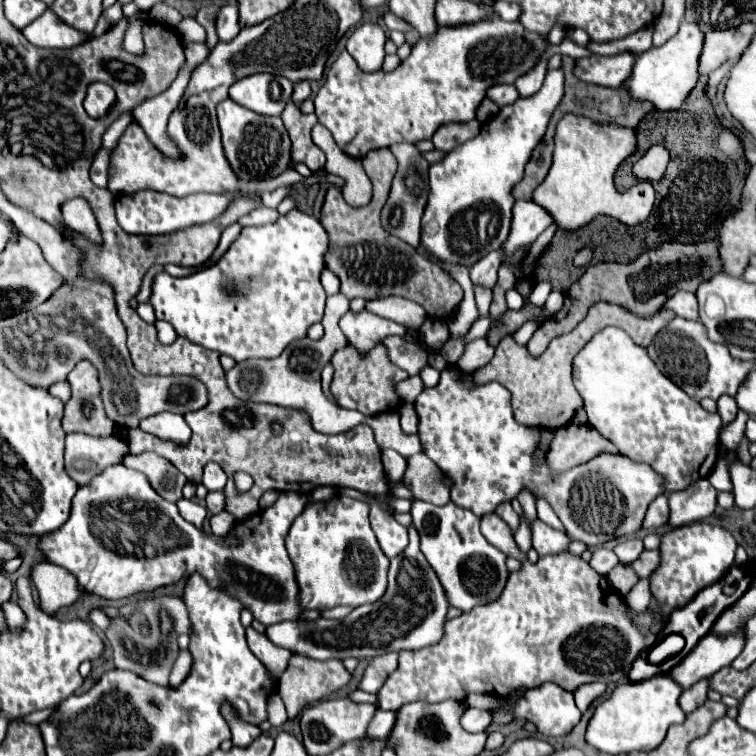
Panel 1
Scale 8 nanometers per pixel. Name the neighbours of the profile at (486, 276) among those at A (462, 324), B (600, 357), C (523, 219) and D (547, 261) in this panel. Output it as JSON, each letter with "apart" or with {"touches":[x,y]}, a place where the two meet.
{"A":{"touches":[470,278]},"B":"apart","C":{"touches":[500,256]},"D":"apart"}

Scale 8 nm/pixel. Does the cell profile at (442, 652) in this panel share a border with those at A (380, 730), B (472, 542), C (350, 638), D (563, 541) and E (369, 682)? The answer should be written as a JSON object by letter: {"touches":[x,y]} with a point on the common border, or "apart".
{"A":{"touches":[385,710]},"B":{"touches":[488,542]},"C":{"touches":[429,645]},"D":{"touches":[553,554]},"E":{"touches":[391,673]}}

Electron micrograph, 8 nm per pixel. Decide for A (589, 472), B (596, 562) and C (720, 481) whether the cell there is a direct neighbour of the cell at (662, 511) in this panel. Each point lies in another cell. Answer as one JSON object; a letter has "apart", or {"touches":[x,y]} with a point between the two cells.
{"A":{"touches":[648,506]},"B":"apart","C":"apart"}

